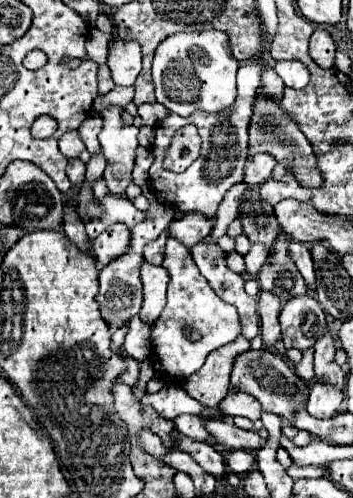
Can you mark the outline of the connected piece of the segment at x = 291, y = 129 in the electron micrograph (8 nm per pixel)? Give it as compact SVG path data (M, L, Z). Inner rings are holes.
M261 95L255 99L253 117L251 117L251 125L249 125L249 155L255 155L259 151L271 153L283 165L291 165L297 181L303 187L319 187L323 183L321 173L317 171L317 161L313 155L313 149L311 149L309 141L305 139L305 135L299 133L299 127L283 113L279 103L265 99Z

